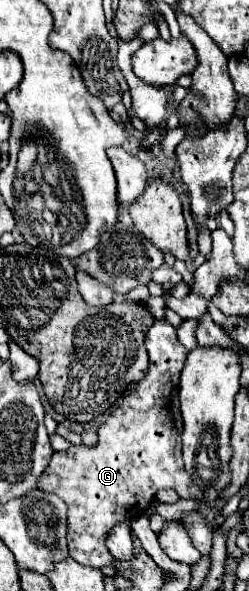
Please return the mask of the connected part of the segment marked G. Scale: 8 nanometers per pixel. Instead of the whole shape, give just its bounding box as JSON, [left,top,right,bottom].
[37,320,203,568]

